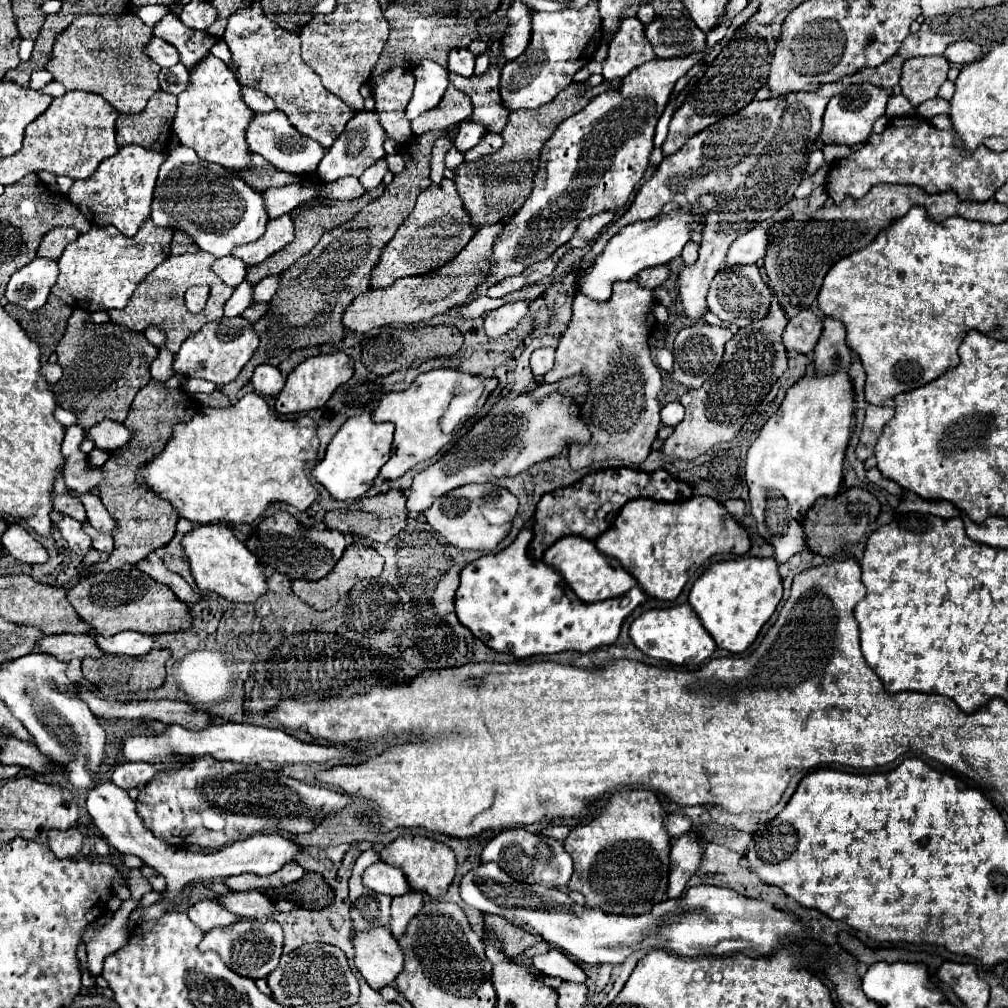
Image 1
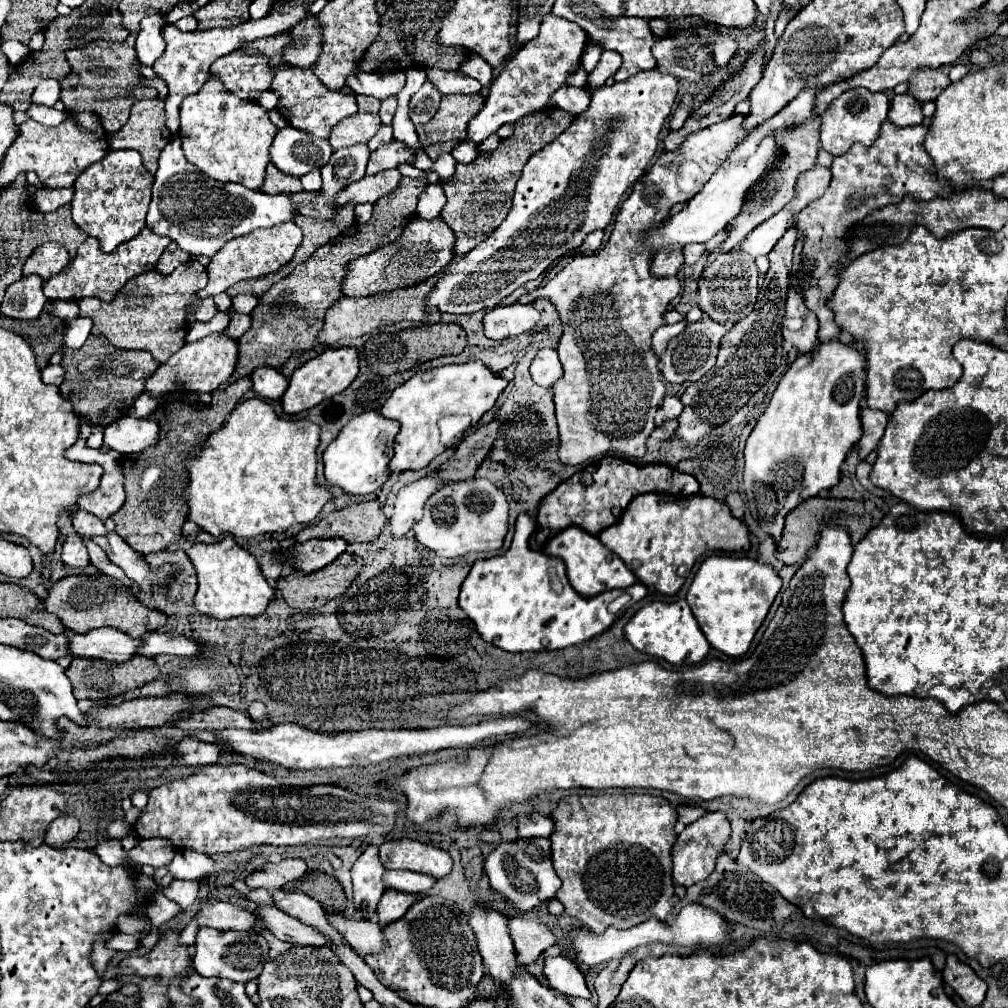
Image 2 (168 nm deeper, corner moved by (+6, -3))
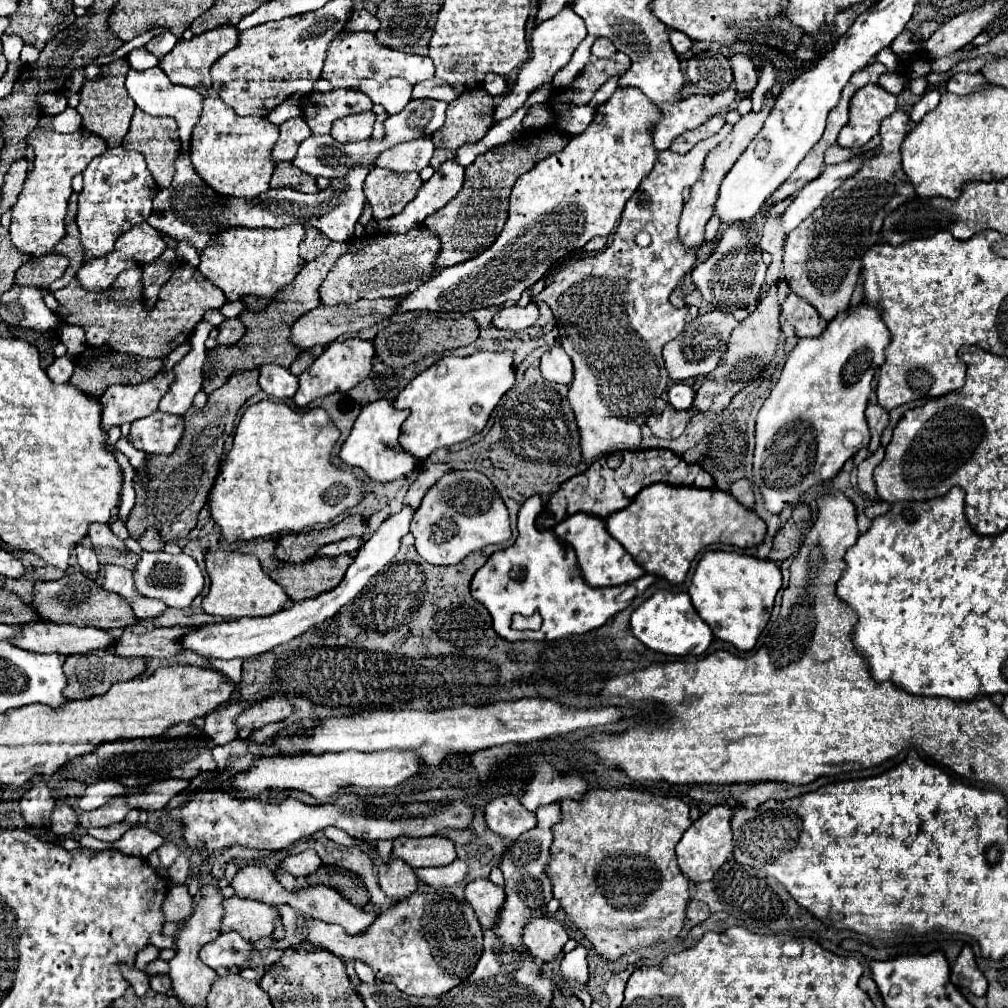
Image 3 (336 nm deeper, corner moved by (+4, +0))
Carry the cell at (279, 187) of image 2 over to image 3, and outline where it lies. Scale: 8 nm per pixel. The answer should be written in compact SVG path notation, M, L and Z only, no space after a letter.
M285 161L285 165L277 165L271 177L271 187L291 187L303 193L317 193L317 185L315 185L315 177L309 177L305 173L301 173L297 167L293 167L291 163Z

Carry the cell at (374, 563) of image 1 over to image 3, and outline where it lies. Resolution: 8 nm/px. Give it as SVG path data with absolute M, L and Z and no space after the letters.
M339 555L335 559L315 557L305 563L283 563L269 577L285 589L289 599L305 601L335 589L343 581L351 561L351 555Z

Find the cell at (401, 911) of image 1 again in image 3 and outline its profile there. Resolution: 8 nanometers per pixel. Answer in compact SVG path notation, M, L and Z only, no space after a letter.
M371 849L371 859L375 861L375 867L379 871L381 891L389 899L399 901L399 899L409 897L417 891L417 879L415 879L415 873L409 865L405 865L403 861L395 859L395 857L389 859L389 865L383 865L373 849Z

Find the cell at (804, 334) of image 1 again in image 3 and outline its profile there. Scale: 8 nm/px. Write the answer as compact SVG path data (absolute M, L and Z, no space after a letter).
M797 293L787 295L781 305L781 315L795 327L797 337L819 337L825 331L825 323L815 307L811 307L803 297L797 297Z

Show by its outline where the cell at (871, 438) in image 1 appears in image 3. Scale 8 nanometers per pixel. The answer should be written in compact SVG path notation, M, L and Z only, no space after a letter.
M869 405L867 411L867 421L869 421L869 429L871 429L871 443L869 443L869 453L875 453L881 441L881 433L883 429L889 425L889 413L881 407L881 405Z

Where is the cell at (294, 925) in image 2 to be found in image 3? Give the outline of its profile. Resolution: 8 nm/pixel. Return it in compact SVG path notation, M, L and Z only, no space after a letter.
M413 893L395 903L391 909L383 911L369 927L369 931L361 935L347 935L339 925L321 923L317 919L301 917L301 921L309 925L309 943L323 947L343 959L359 959L373 969L375 979L389 981L399 991L417 997L439 999L445 993L449 993L453 987L463 983L469 977L469 973L473 973L483 951L483 931L473 909L467 901L455 899L451 893Z

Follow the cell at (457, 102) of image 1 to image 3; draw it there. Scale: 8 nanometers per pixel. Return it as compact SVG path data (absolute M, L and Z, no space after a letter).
M481 87L461 93L455 101L449 103L445 125L431 135L433 145L455 151L465 143L479 141L493 125L493 107L493 97Z

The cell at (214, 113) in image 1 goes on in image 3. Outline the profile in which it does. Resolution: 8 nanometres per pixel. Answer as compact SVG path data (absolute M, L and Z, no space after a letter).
M209 89L203 97L203 109L197 125L193 127L191 135L191 161L195 171L203 177L203 181L213 187L221 195L233 195L233 197L257 197L259 193L269 189L269 179L275 169L273 165L273 145L277 143L277 125L269 125L265 117L241 117L233 113L219 97L215 89Z

